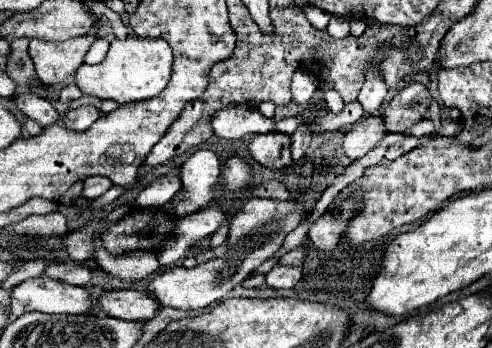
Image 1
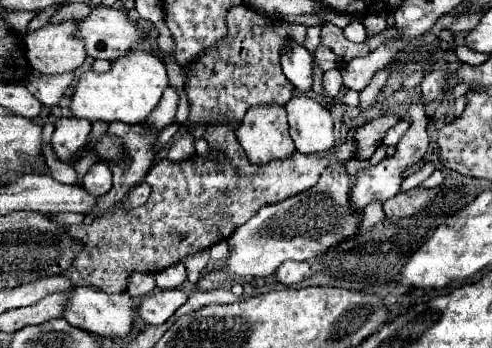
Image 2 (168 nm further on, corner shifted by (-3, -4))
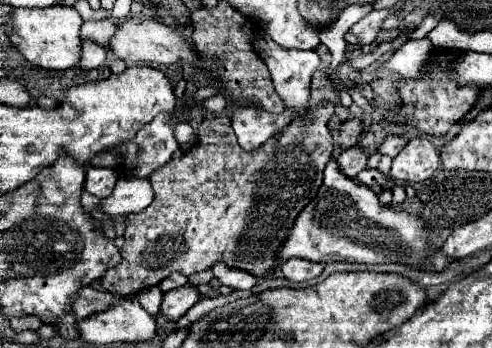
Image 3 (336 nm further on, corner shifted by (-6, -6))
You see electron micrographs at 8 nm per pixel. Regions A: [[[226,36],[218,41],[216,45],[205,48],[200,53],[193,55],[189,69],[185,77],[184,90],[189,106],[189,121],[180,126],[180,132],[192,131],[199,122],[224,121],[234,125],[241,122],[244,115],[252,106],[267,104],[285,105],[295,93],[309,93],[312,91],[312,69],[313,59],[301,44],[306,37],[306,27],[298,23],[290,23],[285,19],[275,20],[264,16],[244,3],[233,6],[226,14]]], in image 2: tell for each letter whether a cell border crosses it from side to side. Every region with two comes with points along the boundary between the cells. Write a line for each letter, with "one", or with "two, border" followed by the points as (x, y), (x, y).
A: two, border (300, 45), (296, 41), (288, 40), (279, 50), (281, 71), (291, 87), (296, 91)

